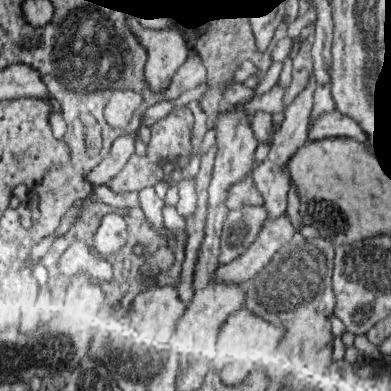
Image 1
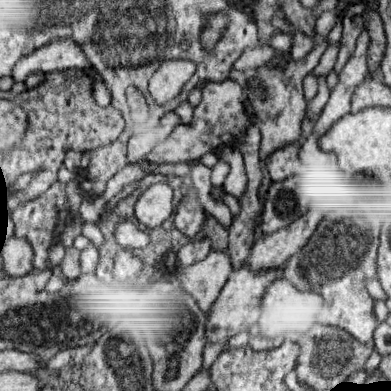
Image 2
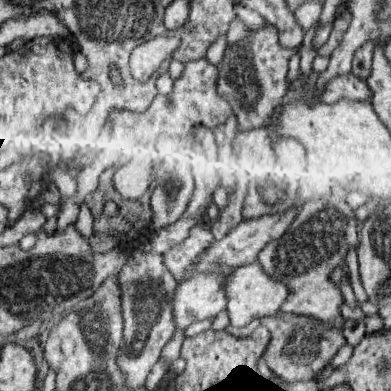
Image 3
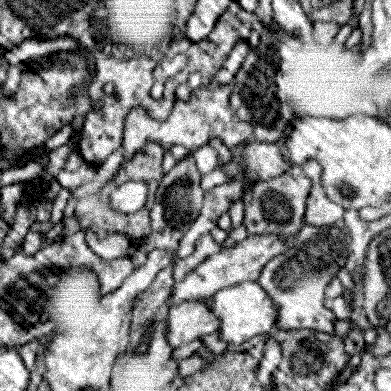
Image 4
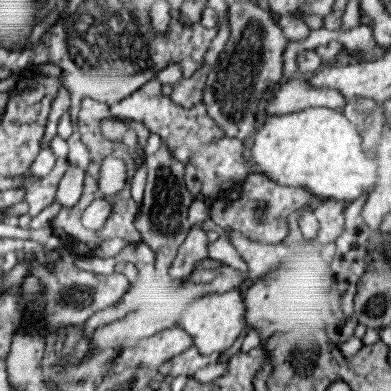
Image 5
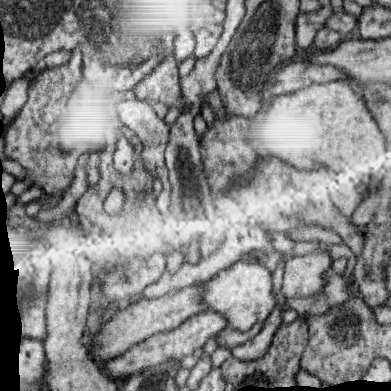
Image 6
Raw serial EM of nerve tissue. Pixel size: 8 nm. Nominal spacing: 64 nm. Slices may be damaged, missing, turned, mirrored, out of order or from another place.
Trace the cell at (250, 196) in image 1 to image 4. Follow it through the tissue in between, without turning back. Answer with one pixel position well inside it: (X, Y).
(264, 161)

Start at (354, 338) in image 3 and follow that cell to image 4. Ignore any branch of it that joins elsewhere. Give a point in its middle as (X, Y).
(354, 343)

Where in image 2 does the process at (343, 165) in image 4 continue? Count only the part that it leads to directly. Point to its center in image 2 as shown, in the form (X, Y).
(385, 160)

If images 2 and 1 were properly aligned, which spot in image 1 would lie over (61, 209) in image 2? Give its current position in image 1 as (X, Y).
(14, 240)

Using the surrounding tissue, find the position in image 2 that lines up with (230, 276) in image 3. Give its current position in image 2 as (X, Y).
(254, 293)

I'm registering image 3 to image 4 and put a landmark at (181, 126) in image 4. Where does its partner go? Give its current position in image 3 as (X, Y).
(162, 112)

